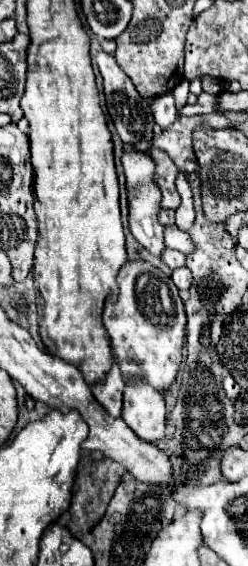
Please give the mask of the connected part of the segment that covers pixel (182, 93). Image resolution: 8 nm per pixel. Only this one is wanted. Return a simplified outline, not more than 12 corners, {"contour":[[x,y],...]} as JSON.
{"contour":[[184,79],[174,91],[178,113],[186,105],[190,83]]}

